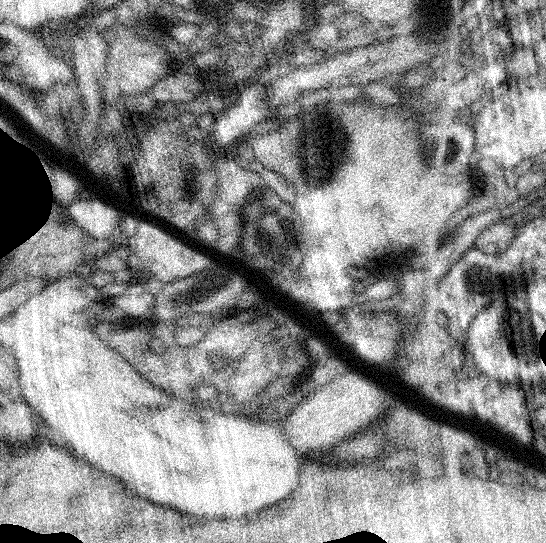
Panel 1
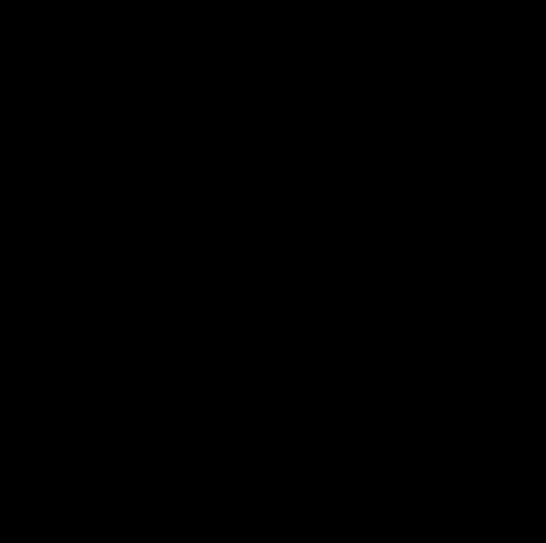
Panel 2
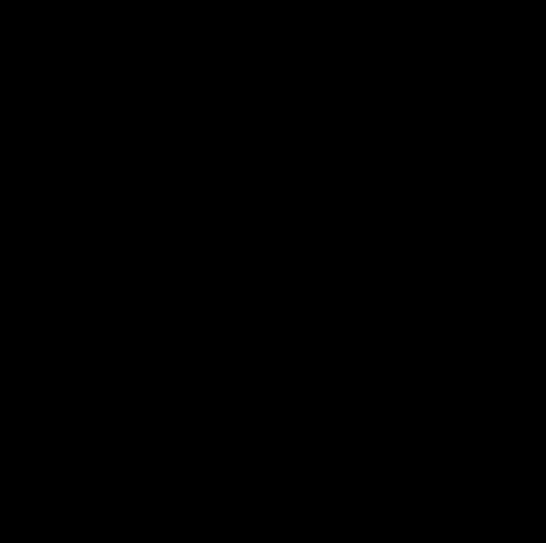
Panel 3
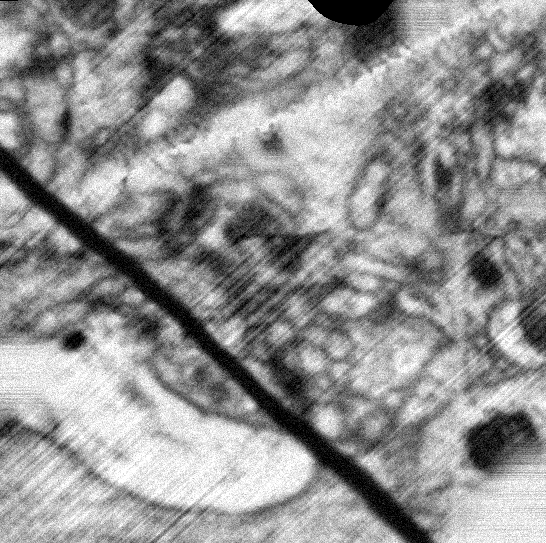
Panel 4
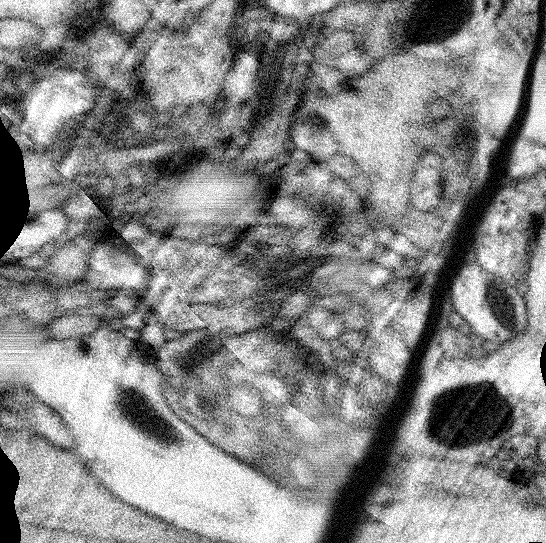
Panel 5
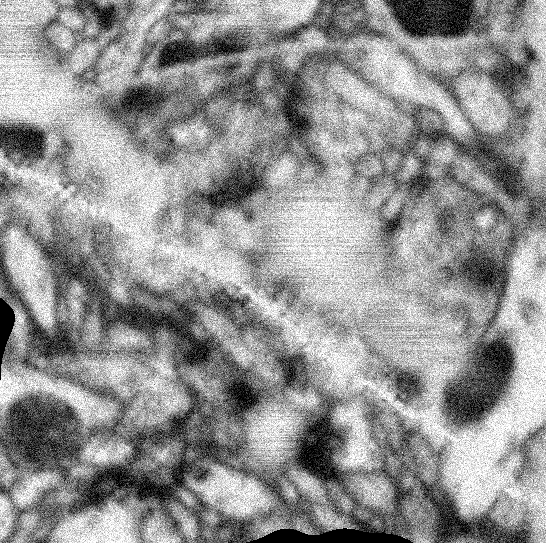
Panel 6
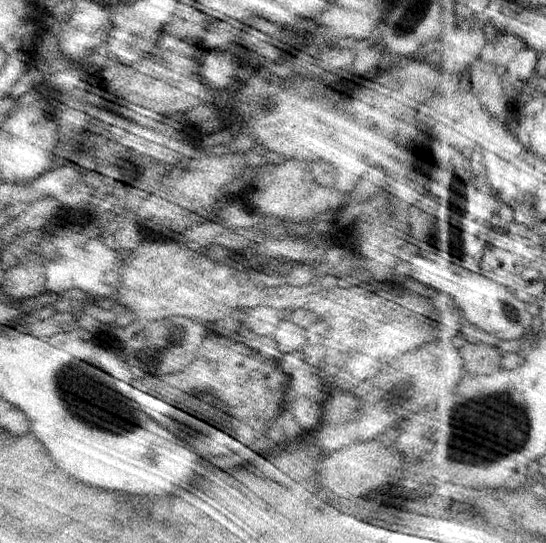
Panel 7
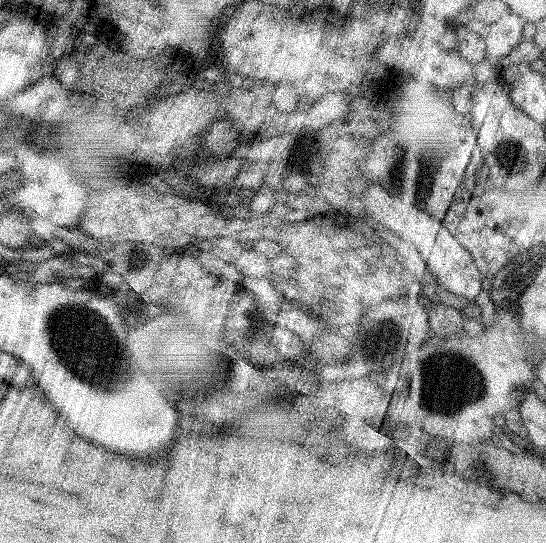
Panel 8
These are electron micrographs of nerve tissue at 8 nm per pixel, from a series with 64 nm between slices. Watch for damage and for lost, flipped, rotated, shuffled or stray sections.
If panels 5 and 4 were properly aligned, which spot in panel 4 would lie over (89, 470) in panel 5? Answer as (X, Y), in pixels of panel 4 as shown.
(66, 451)

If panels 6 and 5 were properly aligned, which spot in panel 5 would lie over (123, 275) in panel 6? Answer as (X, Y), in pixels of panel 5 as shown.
(292, 85)

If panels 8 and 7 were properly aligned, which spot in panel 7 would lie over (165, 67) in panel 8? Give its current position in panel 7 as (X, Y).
(176, 136)

